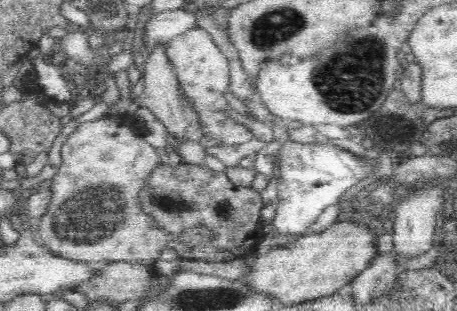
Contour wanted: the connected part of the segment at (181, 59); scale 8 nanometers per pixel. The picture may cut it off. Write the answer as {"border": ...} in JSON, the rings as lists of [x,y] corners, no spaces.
{"border":[[[198,26],[189,29],[181,35],[177,35],[167,43],[167,55],[173,60],[177,68],[177,77],[183,91],[193,102],[195,109],[199,112],[204,133],[218,135],[222,139],[222,145],[233,145],[249,141],[254,138],[249,127],[240,125],[219,112],[219,109],[229,108],[224,93],[229,86],[229,65],[228,59],[216,44],[216,41]]]}

